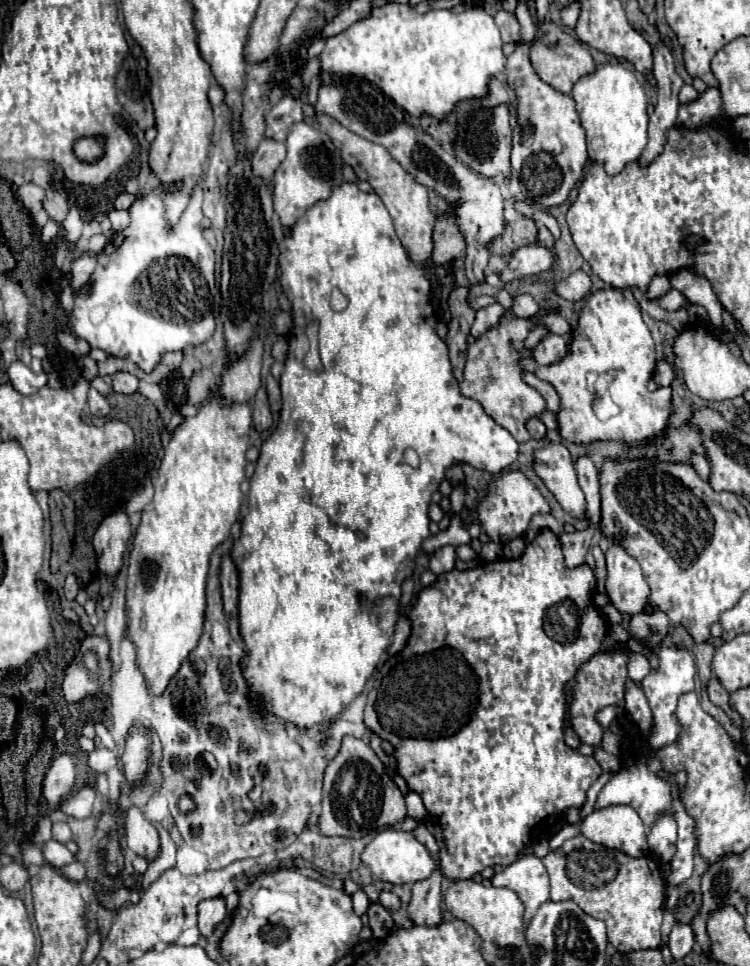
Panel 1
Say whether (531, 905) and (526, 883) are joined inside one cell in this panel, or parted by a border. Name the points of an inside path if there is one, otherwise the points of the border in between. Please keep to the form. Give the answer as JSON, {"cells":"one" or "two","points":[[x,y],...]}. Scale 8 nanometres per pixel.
{"cells":"one","points":[[532,902]]}

